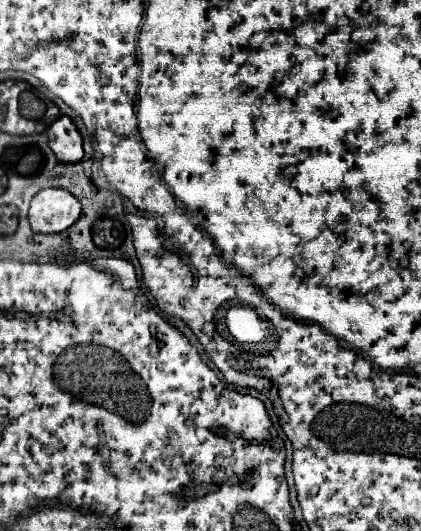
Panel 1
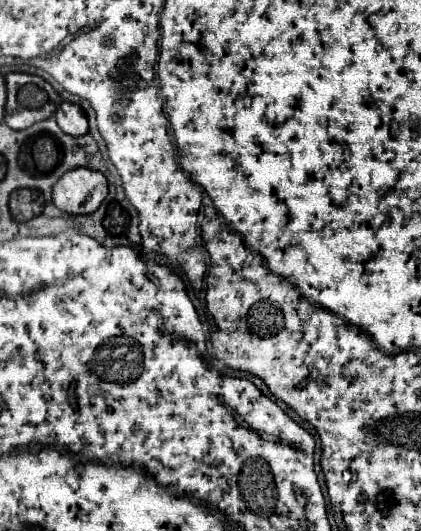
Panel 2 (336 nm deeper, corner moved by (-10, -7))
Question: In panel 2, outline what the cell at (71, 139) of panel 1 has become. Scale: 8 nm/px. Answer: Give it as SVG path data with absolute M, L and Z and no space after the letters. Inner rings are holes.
M62 103L56 111L56 121L60 129L72 137L80 137L88 133L88 119L82 109L74 103Z

